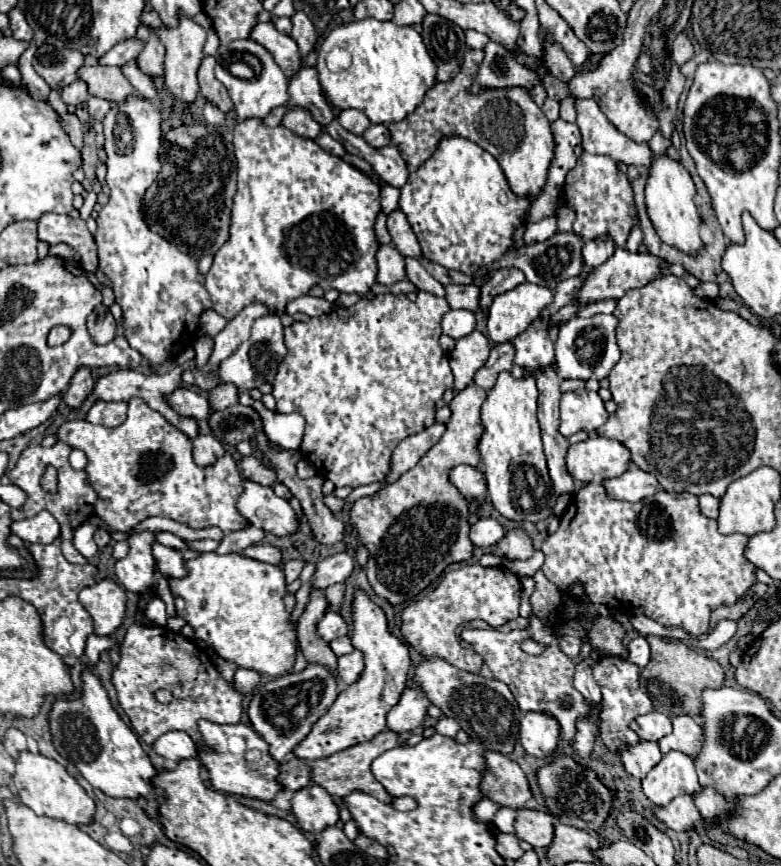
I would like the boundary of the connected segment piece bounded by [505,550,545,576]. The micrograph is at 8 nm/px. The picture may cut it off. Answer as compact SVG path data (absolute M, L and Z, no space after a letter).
M535 552L535 558L529 558L529 560L511 560L511 564L505 560L505 566L511 568L511 572L517 572L517 576L533 576L541 564L543 564L545 556L543 552Z

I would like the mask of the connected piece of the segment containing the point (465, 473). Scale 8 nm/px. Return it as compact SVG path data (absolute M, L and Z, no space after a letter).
M459 464L449 470L449 482L459 490L461 496L465 496L475 510L479 510L487 500L487 480L481 468Z

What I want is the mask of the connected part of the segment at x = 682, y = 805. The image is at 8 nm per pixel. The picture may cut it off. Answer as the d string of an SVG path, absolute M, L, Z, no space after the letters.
M679 796L675 798L667 808L657 808L657 818L661 822L665 822L669 828L681 832L681 830L691 830L695 828L699 822L707 822L695 802L693 802L693 796Z

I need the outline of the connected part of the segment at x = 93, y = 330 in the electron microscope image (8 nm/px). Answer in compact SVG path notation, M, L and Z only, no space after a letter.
M103 304L97 306L93 310L93 314L87 318L87 330L91 334L91 340L95 344L107 344L115 338L115 330L117 330L117 322L111 316L109 308L105 308Z

